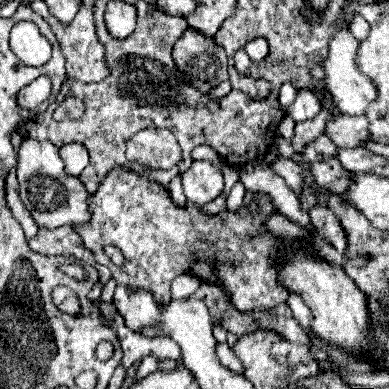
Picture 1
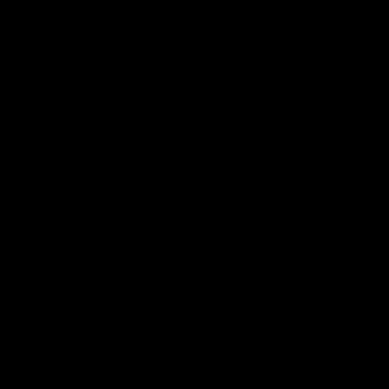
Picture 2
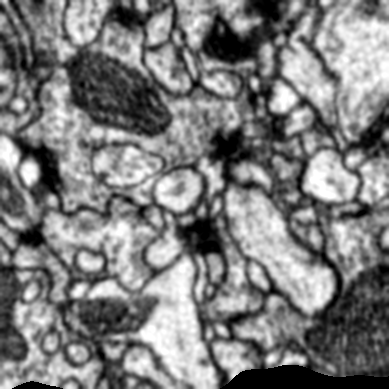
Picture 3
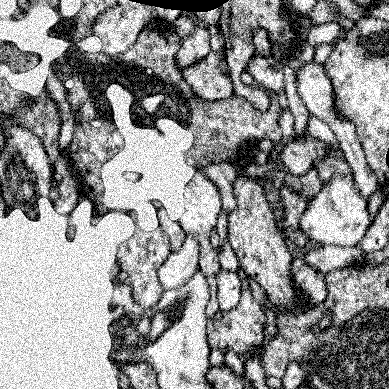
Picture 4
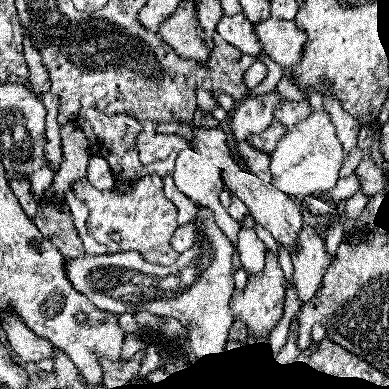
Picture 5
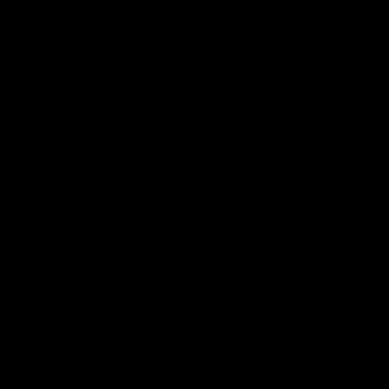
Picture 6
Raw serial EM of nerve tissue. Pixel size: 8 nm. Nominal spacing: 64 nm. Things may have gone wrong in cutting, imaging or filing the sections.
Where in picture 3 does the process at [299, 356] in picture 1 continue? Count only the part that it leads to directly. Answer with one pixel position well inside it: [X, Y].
[240, 361]

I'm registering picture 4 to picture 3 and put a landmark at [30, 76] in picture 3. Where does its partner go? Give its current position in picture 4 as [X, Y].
[58, 90]

